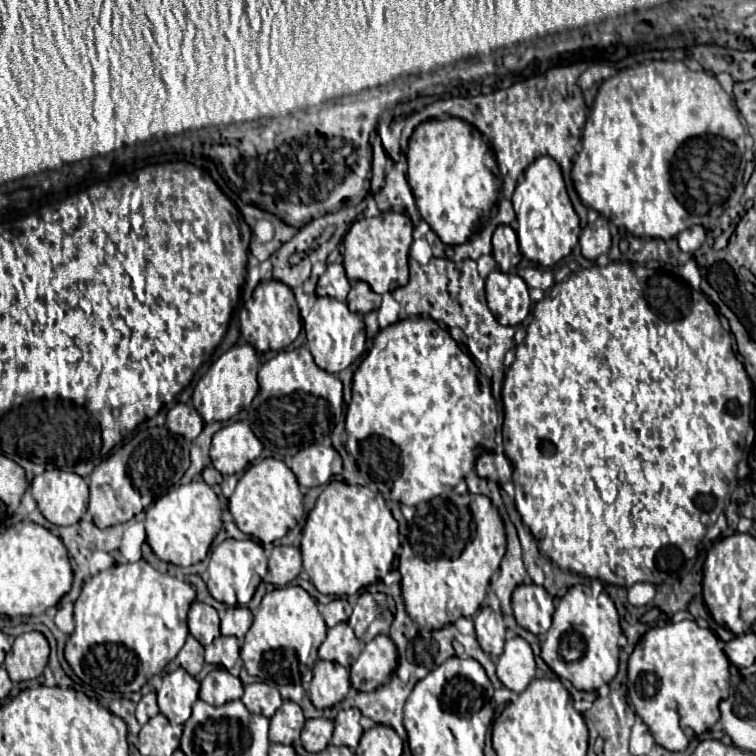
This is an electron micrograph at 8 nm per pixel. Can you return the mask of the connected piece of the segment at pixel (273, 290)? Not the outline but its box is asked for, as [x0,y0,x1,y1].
[240,280,302,352]

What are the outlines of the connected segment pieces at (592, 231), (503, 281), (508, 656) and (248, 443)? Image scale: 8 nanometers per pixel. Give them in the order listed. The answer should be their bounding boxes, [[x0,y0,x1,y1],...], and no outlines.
[[580,216,610,260],[486,270,532,326],[496,636,536,692],[210,422,262,474]]

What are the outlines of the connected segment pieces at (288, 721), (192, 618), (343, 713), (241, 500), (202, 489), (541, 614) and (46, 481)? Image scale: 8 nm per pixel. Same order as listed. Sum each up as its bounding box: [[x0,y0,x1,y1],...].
[[270,700,304,744],[188,602,220,646],[332,708,362,750],[228,458,304,544],[146,482,222,566],[512,584,554,634],[30,470,88,526]]

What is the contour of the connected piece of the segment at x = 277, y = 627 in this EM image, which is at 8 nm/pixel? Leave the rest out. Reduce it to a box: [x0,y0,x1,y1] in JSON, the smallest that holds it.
[240,586,328,686]

